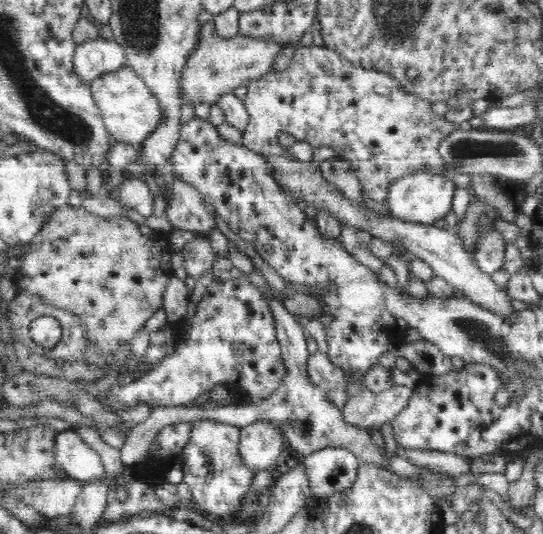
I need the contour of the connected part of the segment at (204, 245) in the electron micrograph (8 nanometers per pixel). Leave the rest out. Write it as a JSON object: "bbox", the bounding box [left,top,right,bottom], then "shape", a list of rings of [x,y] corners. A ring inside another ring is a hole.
{"bbox":[181,236,215,280],"shape":[[[200,236],[193,237],[181,250],[183,265],[192,279],[197,280],[214,266],[215,254],[211,242]]]}

